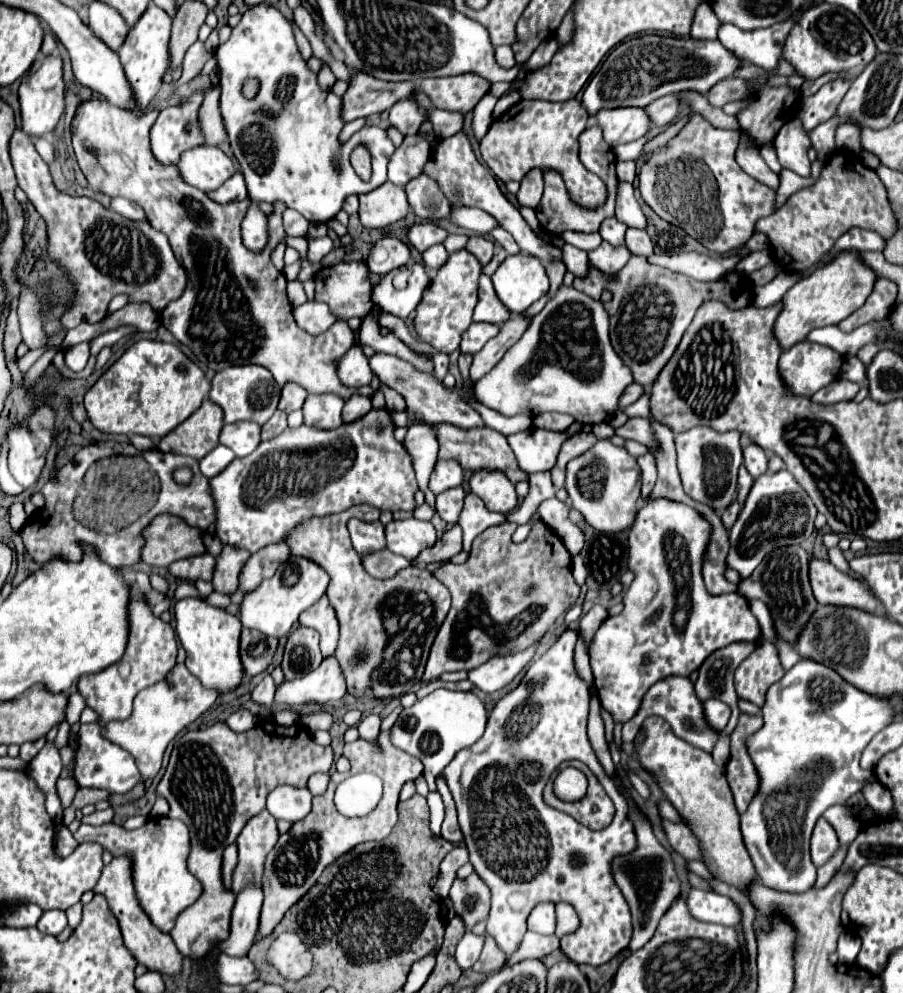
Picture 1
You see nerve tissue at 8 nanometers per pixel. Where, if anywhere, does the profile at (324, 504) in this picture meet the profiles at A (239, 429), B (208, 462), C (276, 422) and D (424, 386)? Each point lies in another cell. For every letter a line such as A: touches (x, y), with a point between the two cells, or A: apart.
A: touches (249, 453)
B: touches (223, 469)
C: touches (275, 435)
D: touches (392, 419)

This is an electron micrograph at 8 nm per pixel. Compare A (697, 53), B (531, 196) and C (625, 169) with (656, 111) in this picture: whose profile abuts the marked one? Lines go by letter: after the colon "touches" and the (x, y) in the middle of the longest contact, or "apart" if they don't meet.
A: touches (661, 97)
B: apart
C: apart

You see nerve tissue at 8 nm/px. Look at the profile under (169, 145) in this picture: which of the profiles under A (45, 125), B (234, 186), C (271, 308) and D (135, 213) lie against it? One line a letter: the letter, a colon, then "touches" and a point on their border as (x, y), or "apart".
A: apart
B: apart
C: touches (150, 143)
D: apart

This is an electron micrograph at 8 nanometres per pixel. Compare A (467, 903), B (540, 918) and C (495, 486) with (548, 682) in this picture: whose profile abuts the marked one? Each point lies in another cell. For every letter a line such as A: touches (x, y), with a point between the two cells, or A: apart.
A: touches (488, 889)
B: touches (533, 907)
C: apart

